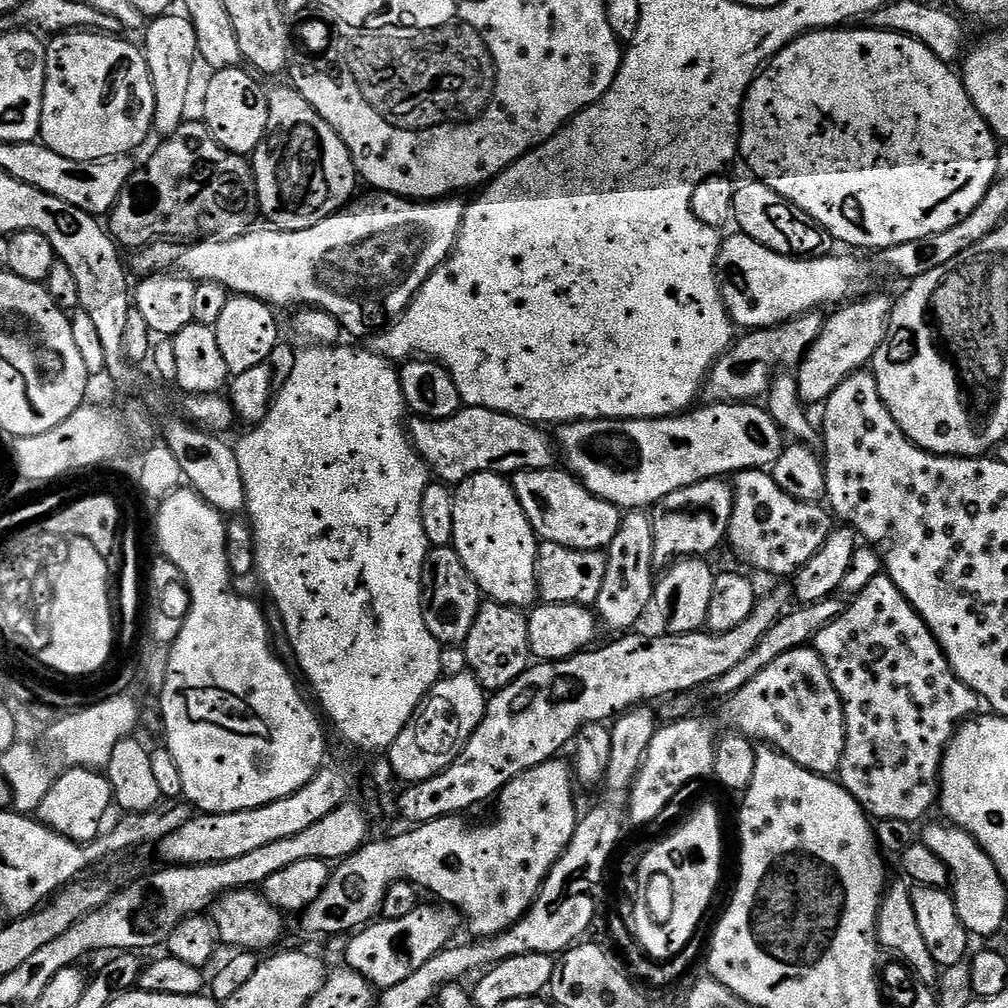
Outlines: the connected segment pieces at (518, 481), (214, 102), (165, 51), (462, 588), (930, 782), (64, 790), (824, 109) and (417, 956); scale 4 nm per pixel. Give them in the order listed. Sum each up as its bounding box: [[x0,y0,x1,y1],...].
[[510,467,621,552],[203,66,268,157],[142,15,197,137],[422,548,481,646],[814,574,982,822],[34,768,113,846],[739,26,998,250],[345,902,462,990]]

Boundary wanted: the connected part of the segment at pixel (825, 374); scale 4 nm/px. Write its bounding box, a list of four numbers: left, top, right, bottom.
[795,295,894,405]

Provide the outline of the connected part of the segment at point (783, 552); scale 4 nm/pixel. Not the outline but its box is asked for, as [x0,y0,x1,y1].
[727,469,834,577]

